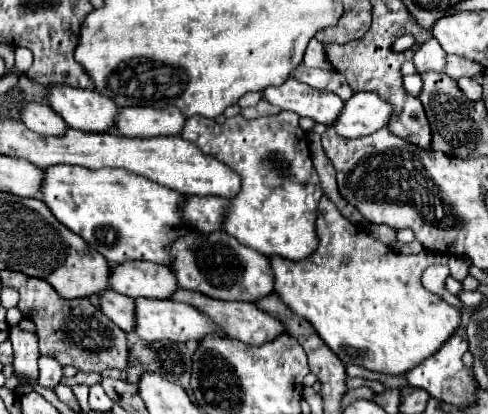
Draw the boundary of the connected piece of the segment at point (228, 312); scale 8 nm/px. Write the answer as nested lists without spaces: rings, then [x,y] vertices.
[[[178,288],[172,298],[176,302],[186,302],[186,304],[198,308],[200,312],[208,314],[228,334],[228,338],[242,340],[244,344],[260,346],[264,342],[272,342],[274,338],[278,338],[278,334],[286,334],[286,328],[284,328],[284,324],[282,324],[280,318],[274,318],[274,316],[266,314],[264,310],[258,310],[250,302],[222,302],[222,300],[214,300],[214,298],[206,296],[206,294],[192,292],[192,290],[182,290],[182,288]]]

